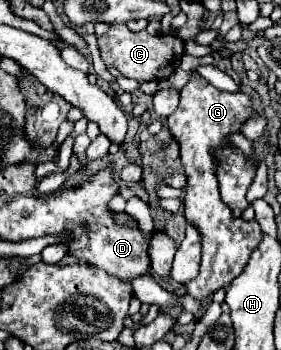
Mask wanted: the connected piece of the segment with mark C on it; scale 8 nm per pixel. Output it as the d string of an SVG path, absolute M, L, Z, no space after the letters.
M112 24L110 30L98 40L102 60L106 66L114 66L122 72L126 78L134 78L138 82L148 82L148 80L166 80L168 76L174 74L178 68L182 56L184 56L184 40L172 34L148 34L146 30L142 32L132 32L126 24Z

